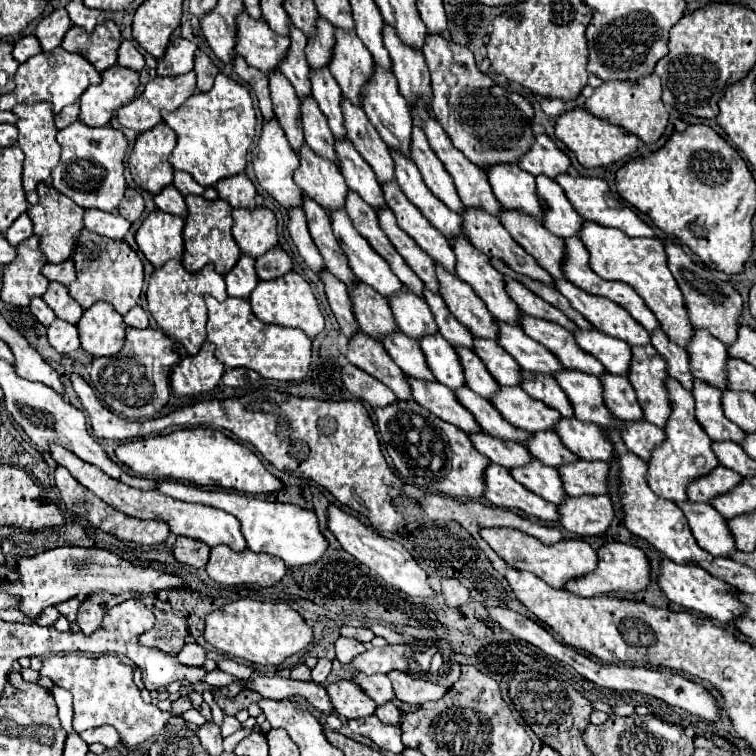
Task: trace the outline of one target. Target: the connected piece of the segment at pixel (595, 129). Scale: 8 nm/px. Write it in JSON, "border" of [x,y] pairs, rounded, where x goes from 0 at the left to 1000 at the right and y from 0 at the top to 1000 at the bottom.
{"border":[[[759,143],[759,146],[751,146],[743,153],[738,153],[733,177],[738,185],[743,185],[751,193],[751,198],[757,198],[762,204],[765,214],[772,222],[804,220],[804,217],[812,217],[812,214],[823,212],[825,206],[833,206],[844,198],[844,183],[839,177],[831,177],[825,169],[799,161],[770,143]]]}

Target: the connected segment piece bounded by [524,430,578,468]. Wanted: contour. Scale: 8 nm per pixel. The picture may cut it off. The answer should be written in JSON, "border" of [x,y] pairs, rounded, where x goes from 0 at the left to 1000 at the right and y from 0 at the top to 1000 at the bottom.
{"border":[[[714,569],[714,571],[701,574],[698,582],[693,585],[693,590],[696,590],[698,598],[701,598],[706,606],[712,606],[717,614],[725,614],[725,616],[733,616],[733,619],[738,619],[741,614],[765,608],[765,606],[741,585],[741,579],[735,577],[733,569]]]}

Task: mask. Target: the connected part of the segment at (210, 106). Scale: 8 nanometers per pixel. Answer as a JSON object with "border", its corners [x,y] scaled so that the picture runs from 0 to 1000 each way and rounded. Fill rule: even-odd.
{"border":[[[288,98],[280,119],[251,127],[230,148],[217,148],[217,161],[235,180],[225,204],[228,222],[249,228],[262,243],[283,246],[288,238],[312,233],[325,222],[325,204],[336,183],[339,151],[328,116],[307,103]]]}

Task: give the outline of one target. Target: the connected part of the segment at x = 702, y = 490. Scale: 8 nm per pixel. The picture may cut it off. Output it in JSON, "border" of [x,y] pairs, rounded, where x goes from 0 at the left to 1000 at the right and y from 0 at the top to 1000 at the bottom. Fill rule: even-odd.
{"border":[[[947,616],[942,624],[937,624],[937,630],[926,630],[918,638],[913,638],[907,646],[907,653],[918,664],[939,664],[942,659],[971,646],[976,635],[981,635],[981,630],[974,627],[971,622]]]}

